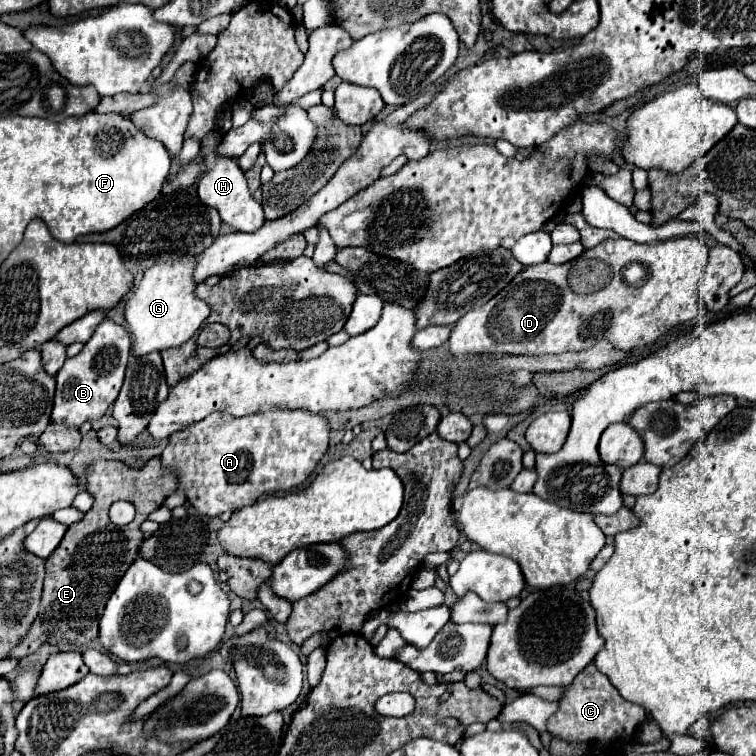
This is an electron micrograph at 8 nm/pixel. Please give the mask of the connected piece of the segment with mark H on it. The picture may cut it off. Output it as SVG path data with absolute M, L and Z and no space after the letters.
M221 133L207 135L201 141L201 157L203 157L205 165L207 165L207 171L203 173L203 177L197 183L197 195L205 205L215 207L219 211L221 221L225 225L229 225L229 227L233 227L237 231L243 231L243 233L253 233L253 231L257 231L261 227L261 223L265 223L263 207L249 193L247 179L245 179L243 171L239 169L239 165L235 165L231 159L223 157L223 155L217 155L219 141L221 141Z

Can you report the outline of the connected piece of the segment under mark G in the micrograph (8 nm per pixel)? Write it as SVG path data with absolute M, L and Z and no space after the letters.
M185 257L177 263L159 263L145 271L139 287L125 301L125 321L131 333L133 357L145 357L153 351L179 347L189 341L209 315L205 301L193 297L193 259Z

